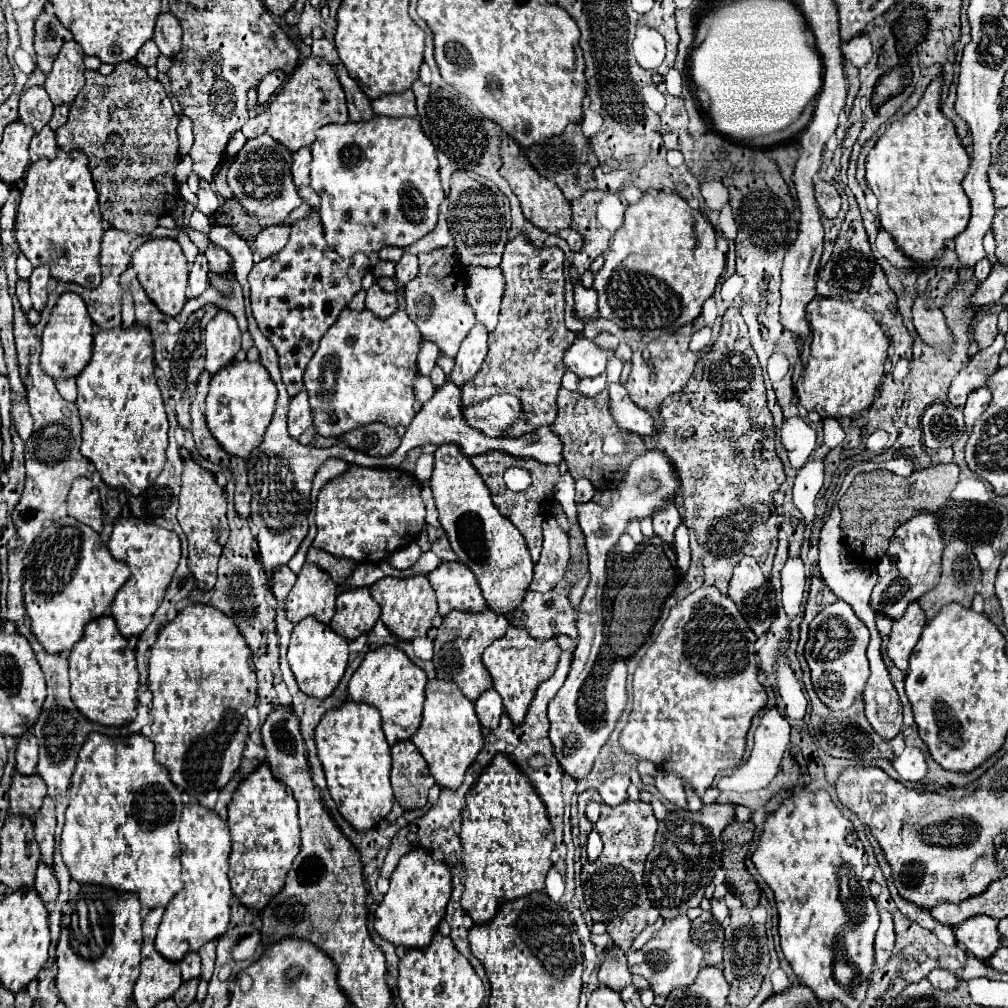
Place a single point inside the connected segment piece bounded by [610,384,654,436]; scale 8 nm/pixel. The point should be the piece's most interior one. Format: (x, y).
(627, 416)

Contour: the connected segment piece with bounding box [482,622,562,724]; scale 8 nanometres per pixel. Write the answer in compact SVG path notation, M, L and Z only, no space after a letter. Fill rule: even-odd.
M512 622L508 624L508 630L502 638L494 640L482 654L482 662L488 668L490 676L494 678L494 688L496 692L502 696L506 714L512 718L512 722L520 724L528 712L528 706L538 690L538 686L552 678L552 674L556 672L556 664L560 658L562 648L558 646L556 638L550 640L536 640L528 634L526 628L522 626L514 626Z

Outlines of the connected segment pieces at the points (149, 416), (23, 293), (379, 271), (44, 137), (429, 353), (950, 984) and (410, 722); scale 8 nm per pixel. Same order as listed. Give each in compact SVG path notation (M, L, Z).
M134 324L130 328L112 328L98 330L94 334L92 358L84 370L76 376L78 382L78 400L82 420L82 454L94 464L102 480L112 488L124 488L130 494L142 494L164 466L164 450L168 446L168 420L164 412L162 394L154 376L154 348L152 332L146 326Z
M18 280L16 282L16 298L20 300L20 306L24 312L28 312L32 308L32 300L28 294L28 282L26 280Z
M380 260L380 262L378 262L374 268L372 268L372 272L374 272L374 276L376 276L376 278L388 276L396 280L395 265L396 264L394 262L386 262L386 260Z
M44 126L42 132L34 134L34 138L30 142L32 156L36 156L36 158L54 158L56 150L58 150L56 134L54 134L54 130L50 126Z
M430 342L424 344L422 348L424 348L426 352L420 352L418 364L420 364L420 370L428 370L428 372L424 372L424 376L430 376L430 370L436 366L436 350L430 346Z
M932 970L928 976L928 982L934 986L934 988L938 988L938 990L952 990L952 988L956 988L956 984L958 984L958 980L950 974L950 972L944 972L944 970Z
M384 644L366 654L360 668L354 672L348 684L348 696L354 702L366 702L380 710L382 728L388 744L398 740L408 740L420 726L422 704L424 704L424 686L428 676L422 668L412 664L412 660L396 646Z

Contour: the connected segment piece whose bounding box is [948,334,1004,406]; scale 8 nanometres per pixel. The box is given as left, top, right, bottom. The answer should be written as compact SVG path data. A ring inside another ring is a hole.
M998 334L996 340L972 356L966 368L962 368L950 384L948 400L954 406L964 406L968 394L986 386L986 380L998 372L998 356L1004 350L1004 334Z

